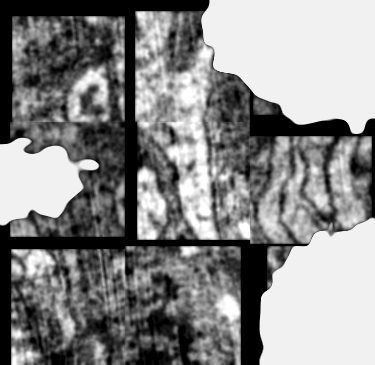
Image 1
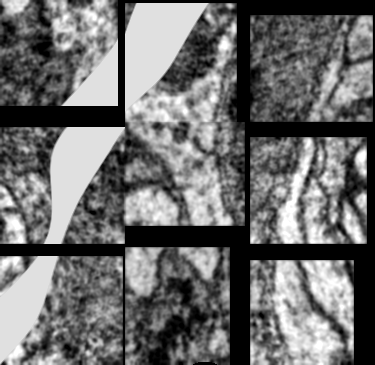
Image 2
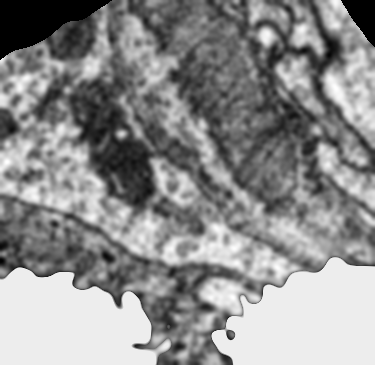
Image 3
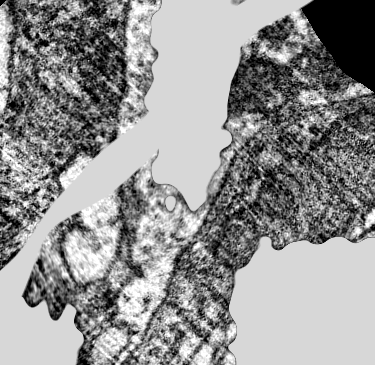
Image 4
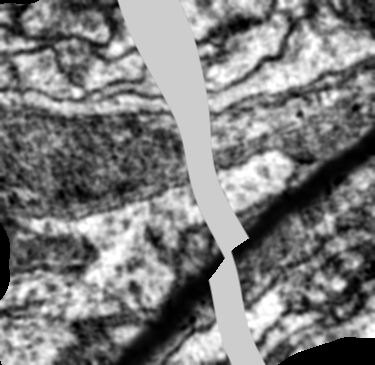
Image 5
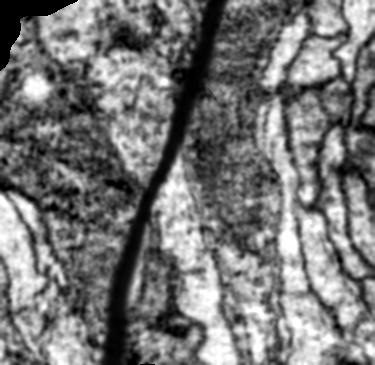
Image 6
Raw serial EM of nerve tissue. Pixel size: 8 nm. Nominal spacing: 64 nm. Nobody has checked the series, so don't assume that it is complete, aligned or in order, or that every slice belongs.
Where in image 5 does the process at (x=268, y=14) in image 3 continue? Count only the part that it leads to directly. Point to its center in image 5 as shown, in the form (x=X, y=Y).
(x=40, y=67)

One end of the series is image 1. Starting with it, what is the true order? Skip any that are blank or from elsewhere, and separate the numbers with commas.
1, 5, 2, 6, 4, 3

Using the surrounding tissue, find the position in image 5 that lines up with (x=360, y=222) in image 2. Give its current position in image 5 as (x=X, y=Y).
(x=219, y=23)

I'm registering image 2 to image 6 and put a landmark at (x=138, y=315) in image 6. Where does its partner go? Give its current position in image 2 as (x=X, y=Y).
(x=163, y=311)

